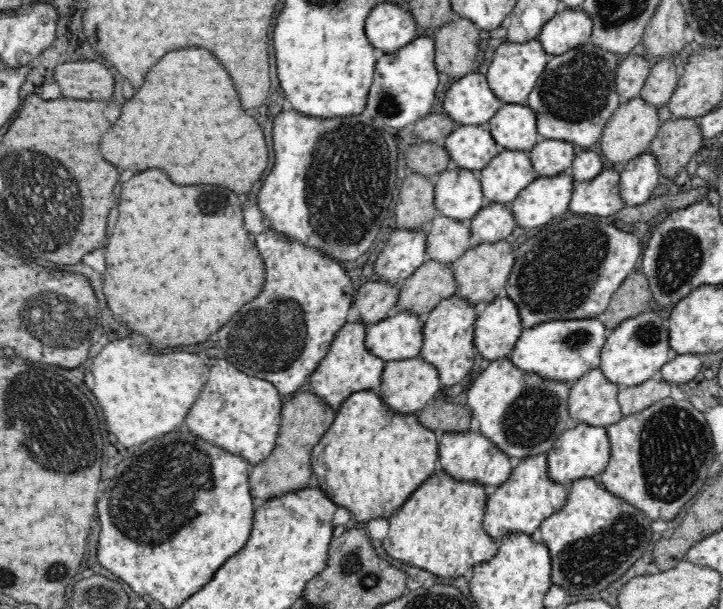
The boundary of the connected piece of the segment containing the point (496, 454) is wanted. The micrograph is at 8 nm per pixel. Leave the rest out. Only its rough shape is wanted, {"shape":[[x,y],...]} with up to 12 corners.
{"shape":[[481,432],[439,436],[438,467],[500,487],[514,462]]}

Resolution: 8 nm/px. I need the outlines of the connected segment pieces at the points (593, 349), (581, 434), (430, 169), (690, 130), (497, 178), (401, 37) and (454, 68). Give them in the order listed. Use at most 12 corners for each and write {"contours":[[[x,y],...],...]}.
{"contours":[[[597,317],[524,329],[508,357],[572,384],[599,368]],[[578,422],[546,453],[562,486],[595,479],[611,454],[606,428]],[[423,141],[406,151],[411,172],[435,179],[452,167],[442,143]],[[670,118],[650,144],[666,178],[702,149],[694,118]],[[503,149],[478,173],[485,202],[510,203],[538,177]],[[381,3],[365,21],[384,55],[414,40],[416,21],[400,3]],[[454,14],[435,28],[439,74],[476,69],[480,30]]]}

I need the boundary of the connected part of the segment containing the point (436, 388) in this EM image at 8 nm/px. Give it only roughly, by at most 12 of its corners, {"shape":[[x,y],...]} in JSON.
{"shape":[[420,356],[385,362],[379,397],[415,414],[439,398],[439,374]]}

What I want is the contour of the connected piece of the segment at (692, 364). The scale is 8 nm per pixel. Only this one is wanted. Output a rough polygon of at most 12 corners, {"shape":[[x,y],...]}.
{"shape":[[698,354],[673,355],[660,370],[664,382],[684,387],[700,372]]}

